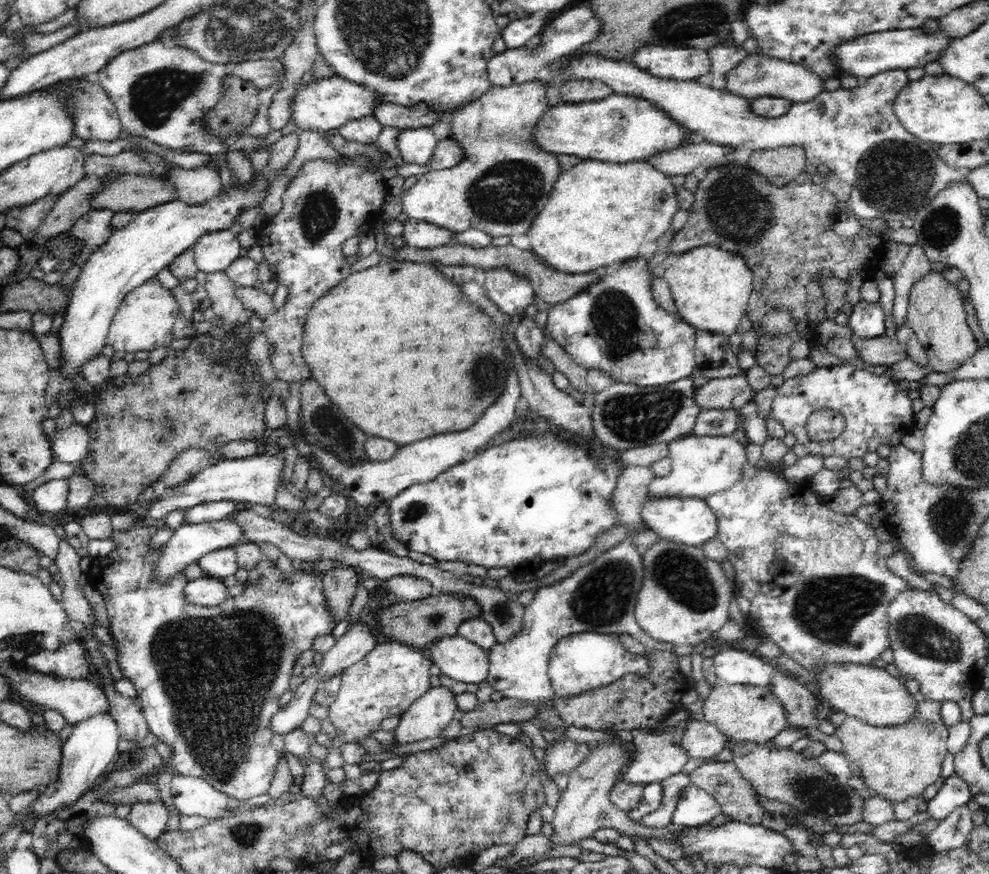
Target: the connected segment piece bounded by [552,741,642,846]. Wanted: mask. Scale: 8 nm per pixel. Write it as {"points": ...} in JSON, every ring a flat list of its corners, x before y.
{"points":[[632,741,593,742,589,746,589,751,583,756,583,760,570,770,568,788,561,792,561,798,556,804,554,824,552,824,553,830,556,830,552,842,556,846,564,846,564,844,568,846,578,840,592,838,594,832,604,828,616,829,619,834,642,836,642,824,630,819,626,812,608,800,612,786,618,782,617,774,628,768,635,756,636,747]]}

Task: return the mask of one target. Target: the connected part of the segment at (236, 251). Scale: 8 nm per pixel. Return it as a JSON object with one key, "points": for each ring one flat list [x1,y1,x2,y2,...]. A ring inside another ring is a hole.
{"points":[[232,230,212,232,193,245,196,266,202,272,220,272,240,256,240,240]]}

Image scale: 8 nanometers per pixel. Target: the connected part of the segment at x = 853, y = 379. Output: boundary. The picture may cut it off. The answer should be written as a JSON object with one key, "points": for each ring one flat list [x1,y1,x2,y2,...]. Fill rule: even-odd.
{"points":[[848,364,816,367,810,374,782,382,777,388,771,414,788,433,797,438,798,443,808,448,810,455,838,456,850,460,863,458,870,452,876,453,882,446,892,448,902,445,898,438,904,425,915,424,916,412,910,408,909,403,913,395,908,390,901,391,886,374,874,375],[828,409,843,416,843,431,830,440,810,440,805,431,810,416]]}

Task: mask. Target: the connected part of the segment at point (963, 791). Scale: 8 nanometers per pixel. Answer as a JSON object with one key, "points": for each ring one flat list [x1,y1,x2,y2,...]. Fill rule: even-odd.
{"points":[[954,771,950,777,944,780,944,785,935,798,927,802,929,818,944,820,955,808,967,804,973,799,971,792,958,773]]}

